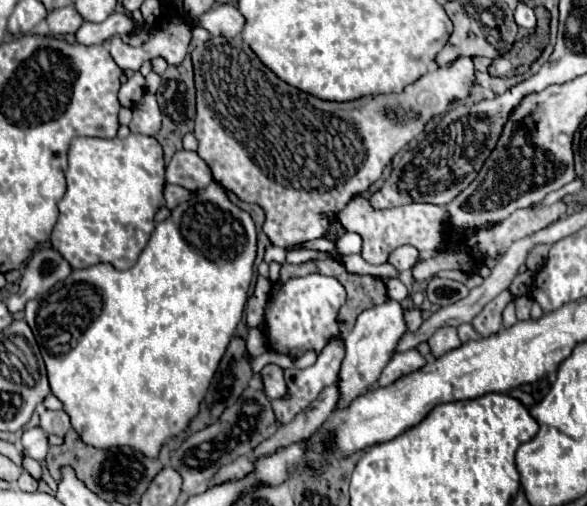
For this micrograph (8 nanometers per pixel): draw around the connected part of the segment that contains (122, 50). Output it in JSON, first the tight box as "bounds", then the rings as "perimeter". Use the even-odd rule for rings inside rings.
{"bounds":[109,37,149,71],"perimeter":[[[113,37],[109,41],[109,51],[111,51],[115,63],[123,71],[127,71],[127,69],[129,71],[139,71],[143,61],[149,61],[149,55],[145,55],[145,45],[141,45],[141,47],[129,47],[119,37]]]}

